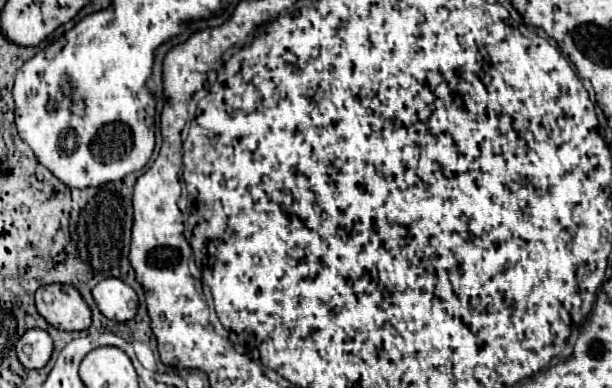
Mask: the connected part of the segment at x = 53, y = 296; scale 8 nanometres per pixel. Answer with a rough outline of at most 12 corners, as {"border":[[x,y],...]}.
{"border":[[72,284],[40,286],[36,308],[58,330],[86,330]]}

